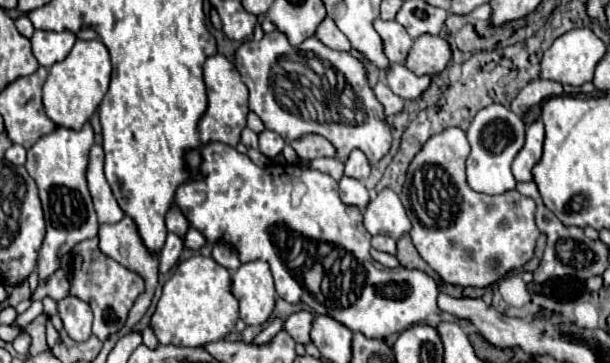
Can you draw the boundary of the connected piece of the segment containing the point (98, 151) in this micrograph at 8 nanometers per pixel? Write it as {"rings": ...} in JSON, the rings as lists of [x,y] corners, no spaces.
{"rings":[[[95,144],[89,154],[89,168],[87,168],[87,184],[89,192],[93,196],[93,204],[97,210],[99,222],[119,222],[123,218],[123,210],[119,210],[119,204],[115,202],[111,188],[103,174],[103,146]]]}

